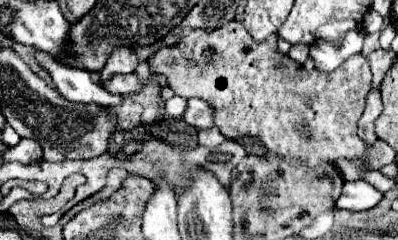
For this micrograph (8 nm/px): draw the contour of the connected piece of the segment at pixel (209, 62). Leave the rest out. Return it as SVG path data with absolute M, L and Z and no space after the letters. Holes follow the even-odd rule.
M241 21L229 23L217 31L191 31L177 47L165 47L157 51L147 63L153 73L161 73L169 79L171 89L179 97L199 97L215 107L215 125L225 139L237 141L241 137L257 137L265 147L289 163L317 167L319 163L335 163L339 157L355 159L365 153L365 143L357 137L357 121L363 115L367 93L371 91L371 69L363 55L351 55L343 65L331 73L305 71L299 63L277 51L277 35L271 35L265 43L255 43L245 31ZM307 121L307 131L297 129Z

